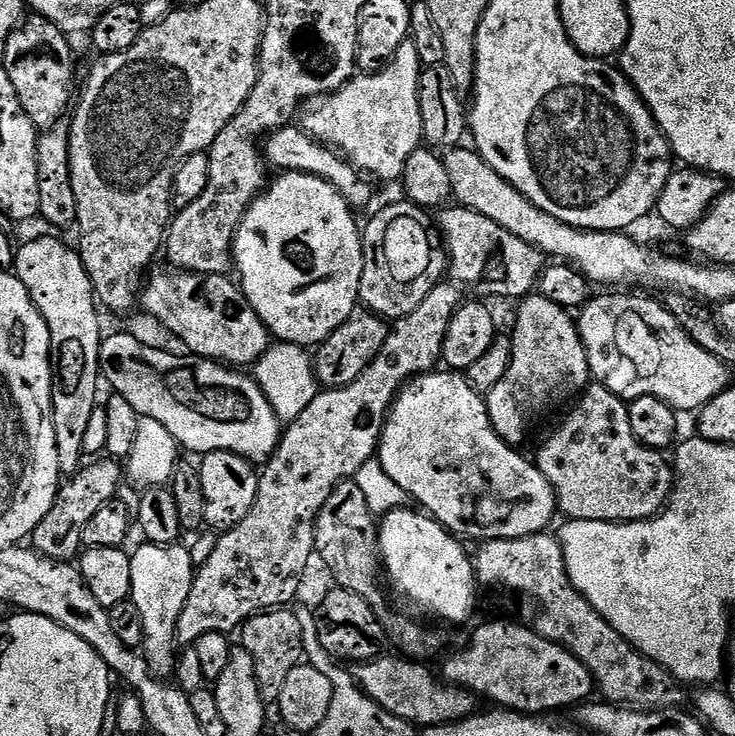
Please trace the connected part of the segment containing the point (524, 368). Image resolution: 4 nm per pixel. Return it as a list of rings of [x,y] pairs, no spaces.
[[[539,294],[525,297],[518,307],[520,308],[516,316],[514,334],[512,333],[510,338],[512,352],[509,368],[504,378],[486,396],[492,428],[503,440],[513,446],[519,445],[518,442],[523,440],[532,414],[548,405],[552,394],[568,388],[583,389],[592,378],[589,358],[577,321],[567,309]]]

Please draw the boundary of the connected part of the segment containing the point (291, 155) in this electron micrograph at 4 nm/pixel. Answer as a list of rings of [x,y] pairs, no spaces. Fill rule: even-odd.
[[[303,127],[277,128],[267,137],[267,140],[268,145],[263,145],[262,152],[267,163],[273,169],[280,168],[276,170],[281,173],[305,172],[311,176],[322,178],[327,184],[333,184],[344,195],[344,199],[353,209],[359,210],[359,208],[364,208],[371,202],[372,188],[367,184],[369,181],[335,148],[327,144],[321,144],[310,133],[304,131]]]

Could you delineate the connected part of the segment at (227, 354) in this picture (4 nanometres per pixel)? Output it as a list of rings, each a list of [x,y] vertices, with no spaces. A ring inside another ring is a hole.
[[[164,266],[161,272],[153,271],[142,289],[142,308],[149,312],[168,332],[173,332],[193,356],[203,356],[225,366],[255,365],[270,347],[270,333],[262,318],[246,298],[243,288],[227,275],[204,276],[201,272],[181,272]]]

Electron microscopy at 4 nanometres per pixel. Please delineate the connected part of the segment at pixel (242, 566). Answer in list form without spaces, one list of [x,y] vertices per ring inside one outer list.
[[[452,282],[437,284],[434,290],[430,290],[430,294],[426,294],[426,298],[422,298],[418,310],[414,310],[403,320],[395,321],[374,362],[370,362],[370,366],[362,370],[362,374],[358,374],[354,382],[341,388],[317,391],[314,402],[310,402],[310,406],[306,406],[306,410],[302,410],[302,414],[298,414],[298,418],[283,429],[276,451],[267,457],[265,464],[268,465],[265,466],[264,472],[262,468],[259,473],[258,498],[250,514],[246,514],[240,524],[227,529],[217,539],[214,554],[210,554],[210,558],[206,558],[206,562],[199,565],[198,571],[192,577],[190,598],[178,618],[176,627],[176,639],[181,645],[195,645],[196,640],[202,638],[202,634],[231,633],[230,630],[235,624],[236,627],[243,626],[251,616],[293,603],[291,600],[300,592],[300,579],[303,578],[308,563],[314,560],[316,519],[322,506],[326,506],[326,500],[342,481],[355,478],[358,470],[362,470],[362,466],[366,466],[366,462],[370,462],[377,455],[388,414],[405,385],[413,378],[433,371],[441,363],[446,332],[450,330],[452,316],[462,303],[459,291],[461,292],[461,289]]]

